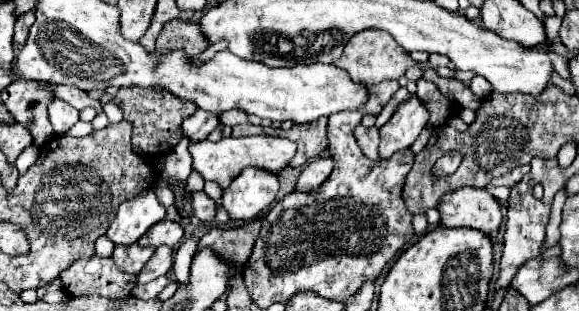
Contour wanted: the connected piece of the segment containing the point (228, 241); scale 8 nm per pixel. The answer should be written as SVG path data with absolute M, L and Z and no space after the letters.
M253 219L241 227L233 229L211 229L205 233L199 241L199 249L203 247L213 247L215 253L219 253L227 261L235 263L245 263L247 257L251 255L253 243L259 237L261 221Z

